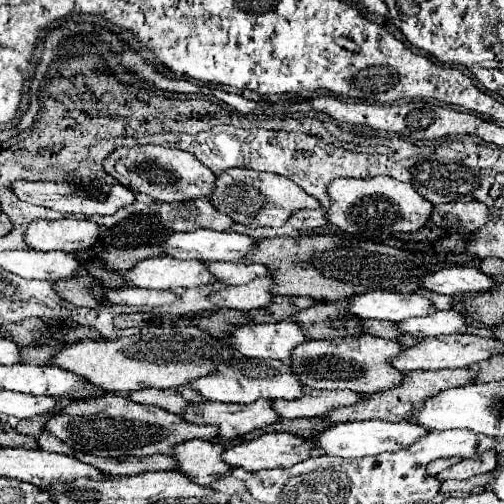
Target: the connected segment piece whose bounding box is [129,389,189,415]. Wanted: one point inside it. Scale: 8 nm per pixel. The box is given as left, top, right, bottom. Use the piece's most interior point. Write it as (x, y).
(172, 400)

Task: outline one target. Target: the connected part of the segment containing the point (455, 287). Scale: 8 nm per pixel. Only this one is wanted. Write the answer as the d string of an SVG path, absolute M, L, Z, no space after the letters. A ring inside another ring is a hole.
M451 267L441 269L423 279L423 287L443 295L463 295L463 293L487 293L495 287L493 277L487 277L475 267Z

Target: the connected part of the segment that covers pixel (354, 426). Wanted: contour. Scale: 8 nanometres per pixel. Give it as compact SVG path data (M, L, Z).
M353 421L353 423L337 423L331 429L323 431L321 435L313 437L315 447L323 455L337 455L337 457L349 457L359 459L367 455L379 455L383 451L395 451L395 449L407 449L407 445L413 445L419 441L419 437L425 437L429 429L423 429L421 425L415 425L411 421L403 423L389 423L389 421Z

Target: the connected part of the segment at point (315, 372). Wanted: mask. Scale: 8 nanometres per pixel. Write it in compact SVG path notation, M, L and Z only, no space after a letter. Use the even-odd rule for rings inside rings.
M373 335L305 341L295 349L291 365L295 365L293 369L303 385L309 385L311 389L353 389L363 395L373 395L403 383L405 373L391 365L391 357L397 357L403 349L405 347L397 341Z

